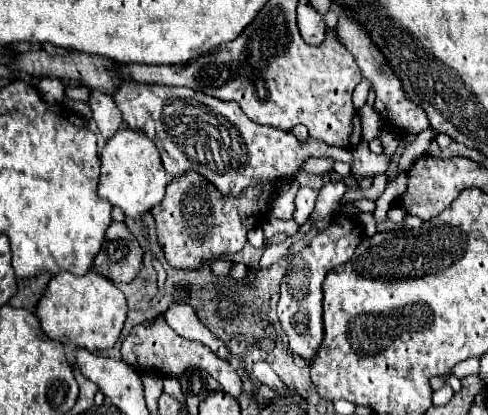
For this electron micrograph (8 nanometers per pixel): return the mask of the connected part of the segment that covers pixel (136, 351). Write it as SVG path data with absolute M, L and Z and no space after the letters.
M157 315L153 323L145 323L145 325L133 327L131 333L123 341L121 353L123 353L123 361L129 363L129 365L133 365L137 371L157 371L161 375L179 377L189 367L203 367L203 369L207 369L209 375L215 377L217 383L221 383L225 387L225 391L233 393L235 397L239 397L239 393L243 391L243 383L241 383L239 375L235 373L235 369L227 361L223 361L207 345L197 343L197 341L189 341L189 339L177 335L167 325L167 321L161 315Z

